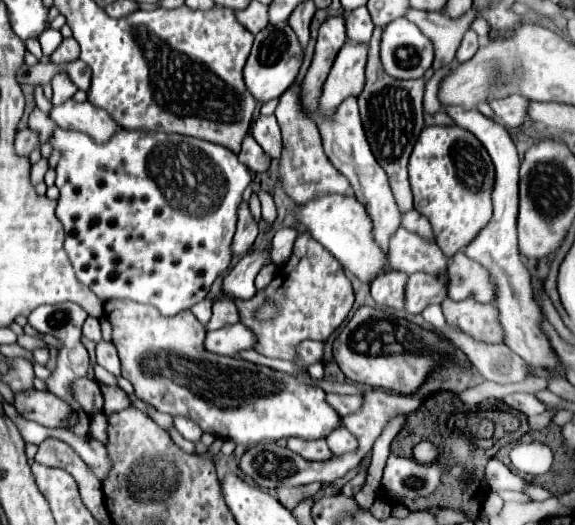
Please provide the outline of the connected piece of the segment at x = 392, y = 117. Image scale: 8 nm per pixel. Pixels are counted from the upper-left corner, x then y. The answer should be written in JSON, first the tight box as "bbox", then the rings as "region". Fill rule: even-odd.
{"bbox":[357,28,425,212],"region":[[[375,28],[373,38],[369,42],[369,60],[367,60],[367,70],[365,70],[365,88],[361,96],[357,98],[359,102],[359,114],[363,122],[365,136],[369,140],[371,152],[381,164],[381,168],[389,176],[389,184],[393,190],[393,196],[401,208],[401,212],[407,212],[413,208],[413,194],[407,178],[407,160],[411,156],[411,150],[415,146],[417,136],[423,130],[423,88],[425,80],[397,80],[391,78],[379,60],[379,42],[381,42],[381,28]]]}

